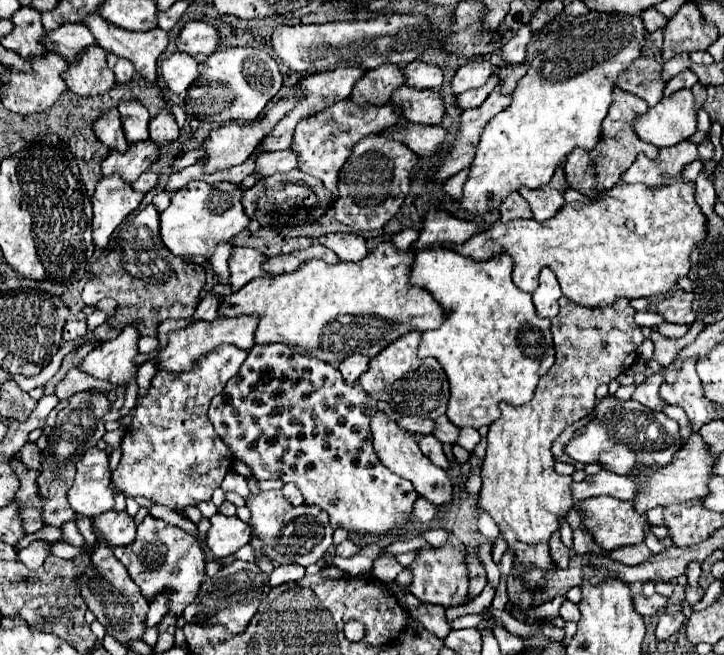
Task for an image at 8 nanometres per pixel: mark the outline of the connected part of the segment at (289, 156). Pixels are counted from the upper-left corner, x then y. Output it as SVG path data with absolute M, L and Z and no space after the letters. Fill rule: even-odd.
M293 150L281 152L263 152L255 160L255 176L267 178L275 172L291 172L297 166L297 154Z

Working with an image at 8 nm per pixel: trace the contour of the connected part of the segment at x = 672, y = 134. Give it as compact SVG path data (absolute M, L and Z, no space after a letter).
M679 90L669 98L659 100L653 108L635 118L633 128L641 140L657 148L685 142L691 134L697 132L691 90Z

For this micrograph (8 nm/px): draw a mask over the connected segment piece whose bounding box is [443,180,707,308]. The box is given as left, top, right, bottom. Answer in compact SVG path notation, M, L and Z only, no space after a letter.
M675 180L675 182L669 182L667 186L661 186L661 188L657 188L657 190L649 190L649 188L645 188L645 186L641 186L641 184L617 184L617 186L613 186L611 190L607 190L605 192L605 198L595 198L593 202L589 202L589 204L581 204L581 202L573 202L573 204L565 204L553 218L549 218L549 220L545 220L545 222L537 222L537 220L511 220L511 222L507 222L507 224L503 224L503 222L495 222L495 224L491 224L489 228L485 228L481 234L475 234L475 236L471 236L467 242L463 242L463 244L443 244L443 246L447 246L447 248L451 248L451 250L455 250L455 252L459 252L459 254L463 254L463 256L467 256L467 258L471 258L471 260L477 260L477 262L483 262L483 260L489 260L489 258L493 258L495 254L509 254L511 258L513 258L513 282L515 282L515 286L517 288L521 288L523 292L533 292L535 288L537 288L537 284L539 284L539 272L541 272L541 268L551 268L555 274L557 274L557 280L559 280L559 284L561 284L561 290L563 290L563 296L565 298L569 298L569 300L573 300L573 302L577 302L577 304L581 304L581 306L587 306L587 308L603 308L603 306L609 306L609 304L613 304L617 298L649 298L649 296L657 296L659 292L661 294L667 294L671 288L675 288L675 284L677 284L677 278L679 276L687 276L689 274L689 270L691 270L691 260L689 260L689 254L691 254L691 250L695 248L695 246L699 246L703 240L705 240L705 228L707 228L707 220L703 218L703 212L699 210L699 206L695 204L695 184L691 182L691 184L687 184L687 182L683 182L683 180Z

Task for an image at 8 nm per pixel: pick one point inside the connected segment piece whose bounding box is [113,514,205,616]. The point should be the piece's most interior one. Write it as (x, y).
(163, 557)

